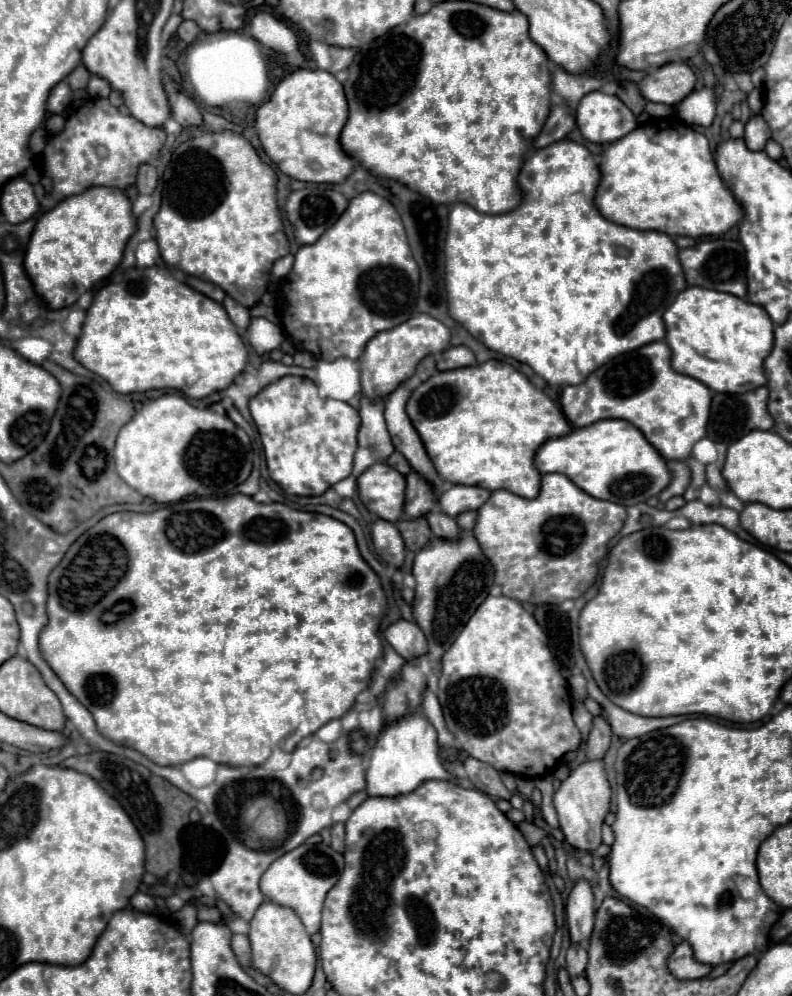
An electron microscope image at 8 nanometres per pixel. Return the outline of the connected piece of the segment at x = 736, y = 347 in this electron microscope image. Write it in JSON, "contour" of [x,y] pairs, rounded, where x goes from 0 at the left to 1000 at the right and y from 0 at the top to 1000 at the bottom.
{"contour":[[[866,288],[838,312],[848,368],[904,395],[942,395],[967,387],[962,364],[975,352],[977,326],[962,308],[889,288]]]}

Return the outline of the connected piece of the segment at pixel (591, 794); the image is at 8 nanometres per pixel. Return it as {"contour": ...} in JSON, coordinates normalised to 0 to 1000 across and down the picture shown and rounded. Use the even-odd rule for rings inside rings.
{"contour":[[[737,764],[725,770],[725,774],[717,778],[717,782],[710,784],[707,792],[699,796],[699,810],[705,816],[707,832],[715,840],[715,844],[725,852],[735,854],[750,854],[758,846],[758,830],[763,826],[765,816],[770,814],[770,786],[765,782],[765,774],[760,764]]]}

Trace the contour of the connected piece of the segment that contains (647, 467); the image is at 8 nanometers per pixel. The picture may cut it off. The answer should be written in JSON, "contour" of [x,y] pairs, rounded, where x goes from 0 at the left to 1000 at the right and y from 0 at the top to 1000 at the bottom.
{"contour":[[[763,421],[687,443],[674,457],[674,467],[684,477],[710,475],[737,495],[788,509],[828,499],[846,485],[841,463],[803,429],[785,421]]]}

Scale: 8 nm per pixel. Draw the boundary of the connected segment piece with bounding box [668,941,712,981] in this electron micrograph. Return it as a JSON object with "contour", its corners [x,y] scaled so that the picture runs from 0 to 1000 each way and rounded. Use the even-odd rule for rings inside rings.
{"contour":[[[859,945],[851,949],[851,955],[843,961],[843,973],[854,983],[886,983],[891,981],[899,971],[896,969],[886,969],[874,961],[871,949]]]}

